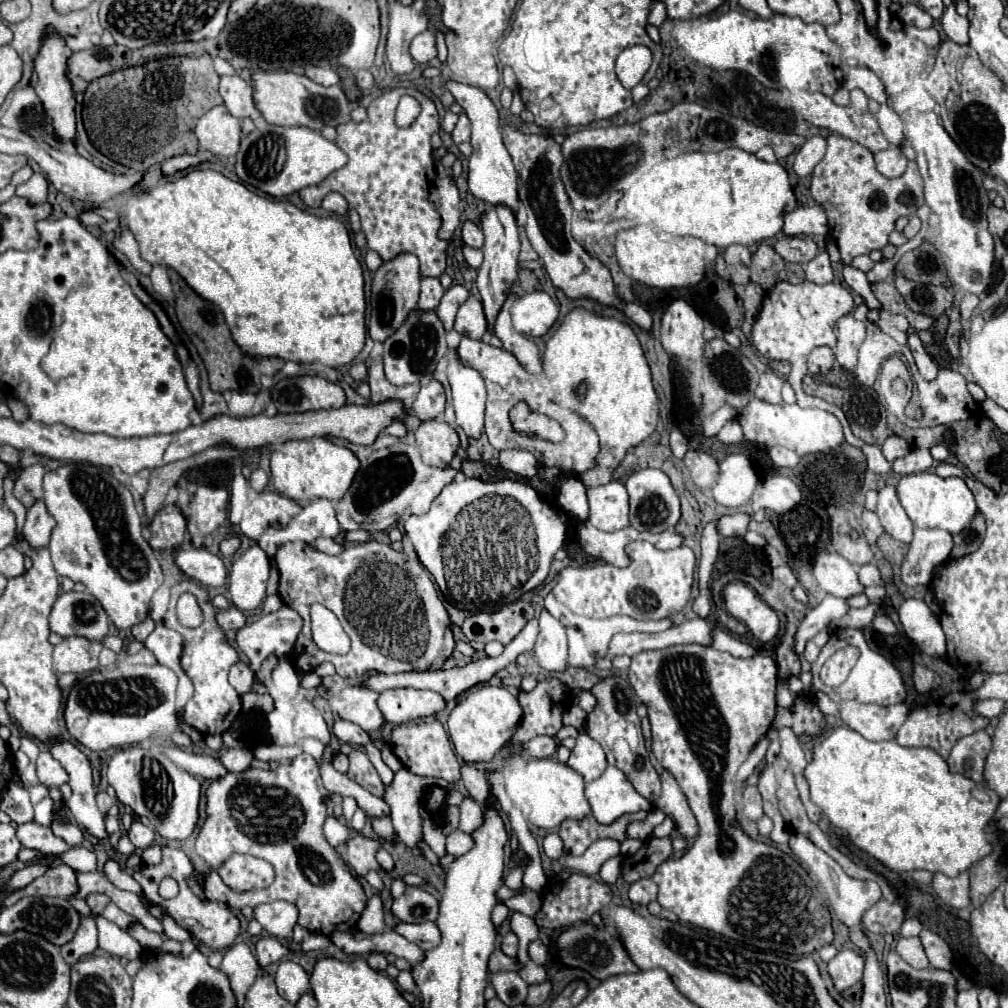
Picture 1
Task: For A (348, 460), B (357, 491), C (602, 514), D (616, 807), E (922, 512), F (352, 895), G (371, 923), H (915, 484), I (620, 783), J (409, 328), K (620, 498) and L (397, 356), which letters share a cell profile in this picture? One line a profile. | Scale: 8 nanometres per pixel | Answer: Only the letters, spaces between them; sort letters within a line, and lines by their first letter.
A
B
C K
D I
E H
F
G
J L

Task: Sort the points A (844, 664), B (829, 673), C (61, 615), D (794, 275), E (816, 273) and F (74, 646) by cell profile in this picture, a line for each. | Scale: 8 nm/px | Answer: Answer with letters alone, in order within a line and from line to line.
A B
C
D
E
F

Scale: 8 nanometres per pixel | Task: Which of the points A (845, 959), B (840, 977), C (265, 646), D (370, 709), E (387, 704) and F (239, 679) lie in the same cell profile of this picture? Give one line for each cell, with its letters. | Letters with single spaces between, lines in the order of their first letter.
A B
C
D
E
F

